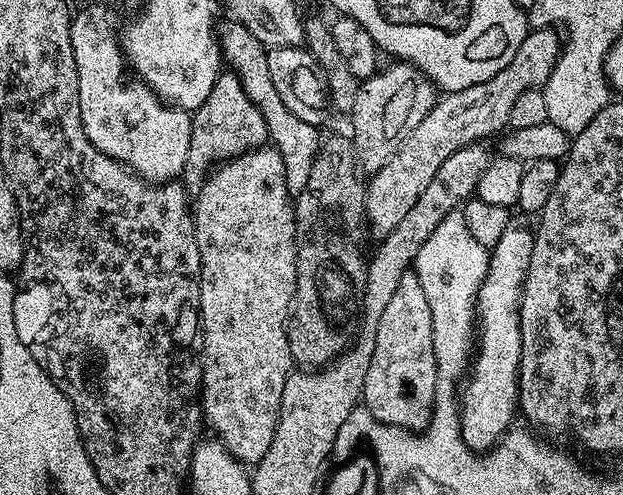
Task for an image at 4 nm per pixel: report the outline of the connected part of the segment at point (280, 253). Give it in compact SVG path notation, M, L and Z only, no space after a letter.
M272 145L260 146L258 150L249 150L237 158L220 163L201 185L195 198L193 211L193 227L199 244L201 257L201 287L199 288L199 338L203 343L203 365L201 367L201 408L204 421L214 430L216 441L221 442L246 467L252 468L259 460L263 460L267 448L271 448L271 436L275 436L275 428L279 420L279 408L283 396L283 384L287 384L287 376L294 369L295 363L289 347L287 323L293 305L293 293L297 291L297 219L295 202L287 192L287 172L283 164L283 156Z

